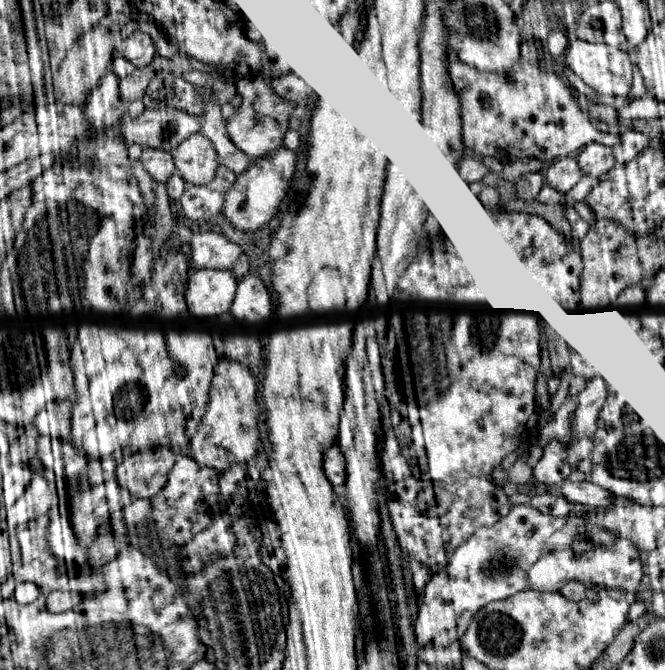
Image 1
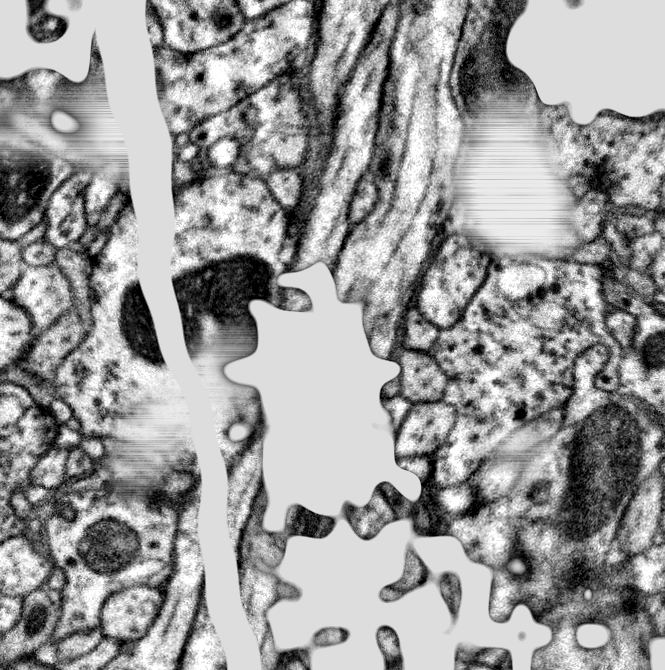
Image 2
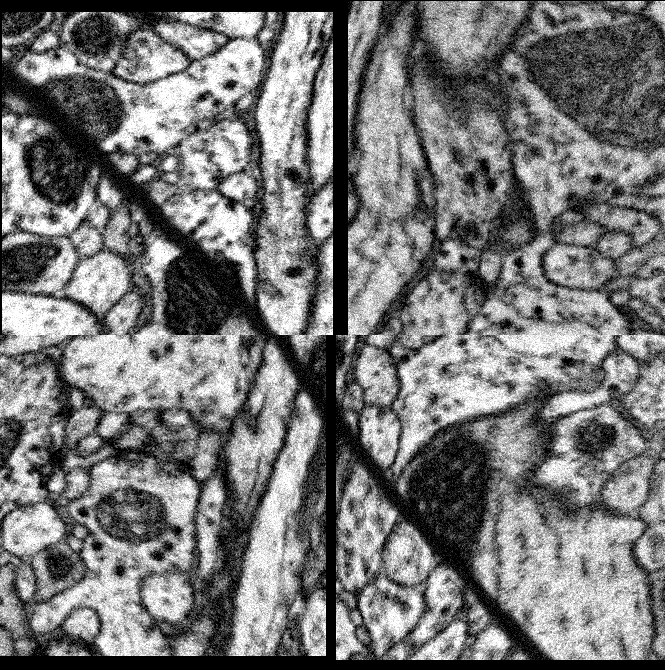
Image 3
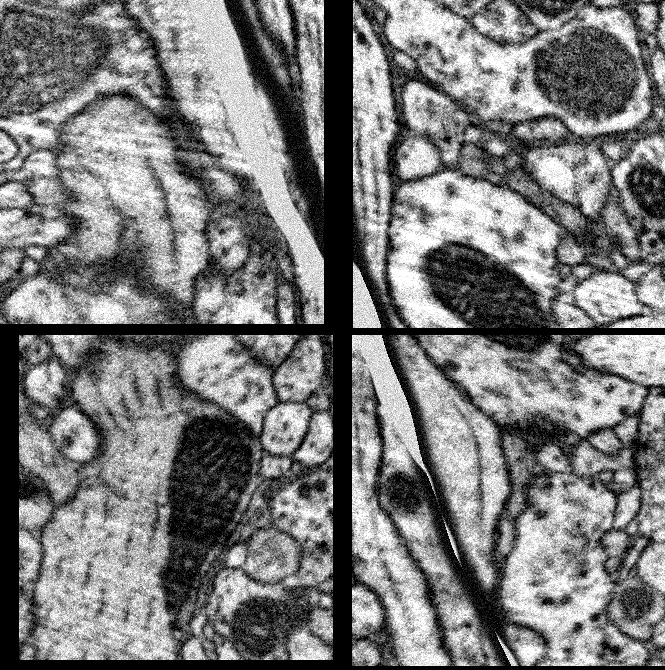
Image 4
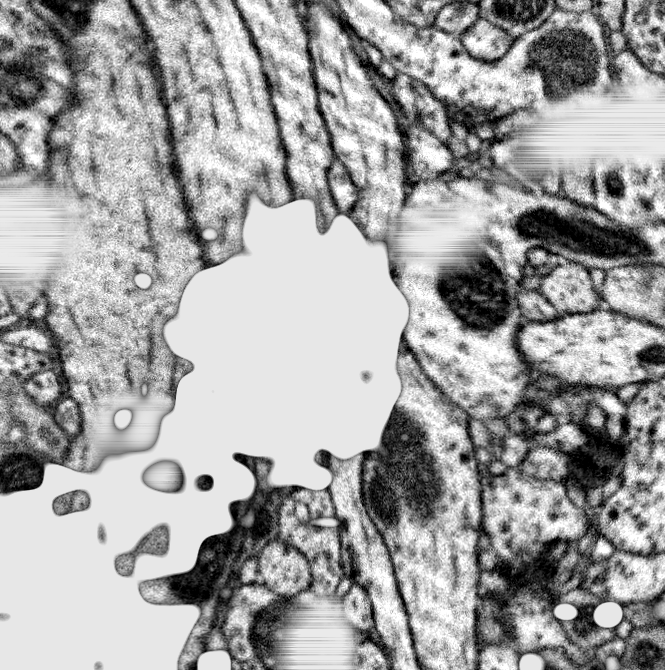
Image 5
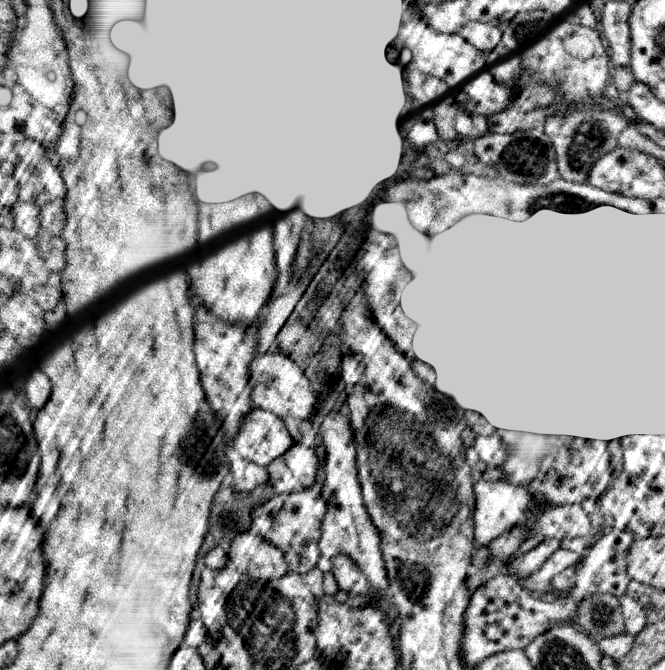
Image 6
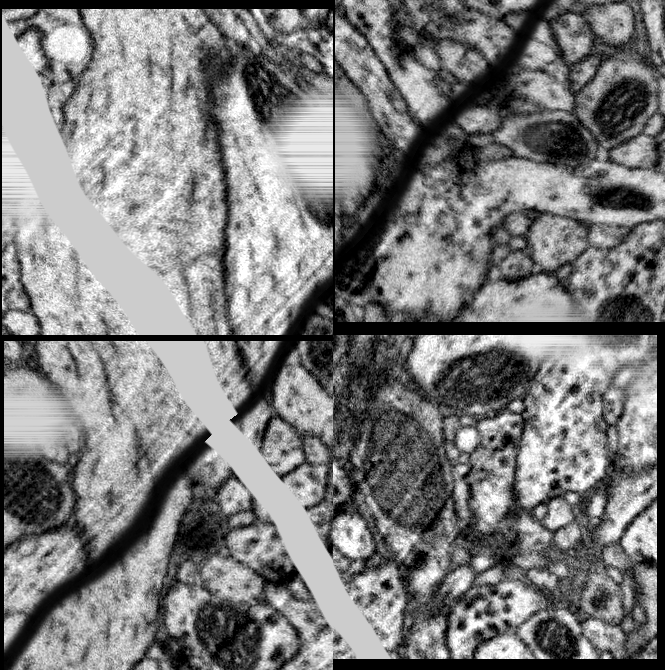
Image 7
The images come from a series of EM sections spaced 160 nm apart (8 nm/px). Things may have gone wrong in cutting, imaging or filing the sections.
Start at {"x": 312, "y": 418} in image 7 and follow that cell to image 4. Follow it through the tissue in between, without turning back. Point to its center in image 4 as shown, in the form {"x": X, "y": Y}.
{"x": 300, "y": 376}

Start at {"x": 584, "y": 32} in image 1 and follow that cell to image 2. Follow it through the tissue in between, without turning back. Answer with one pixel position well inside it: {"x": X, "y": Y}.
{"x": 0, "y": 615}

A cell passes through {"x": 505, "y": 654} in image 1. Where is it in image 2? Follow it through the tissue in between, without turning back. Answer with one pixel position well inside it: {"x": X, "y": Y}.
{"x": 192, "y": 18}

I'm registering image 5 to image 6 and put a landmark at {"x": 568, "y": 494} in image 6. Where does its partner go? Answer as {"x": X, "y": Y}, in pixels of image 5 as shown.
{"x": 577, "y": 500}

